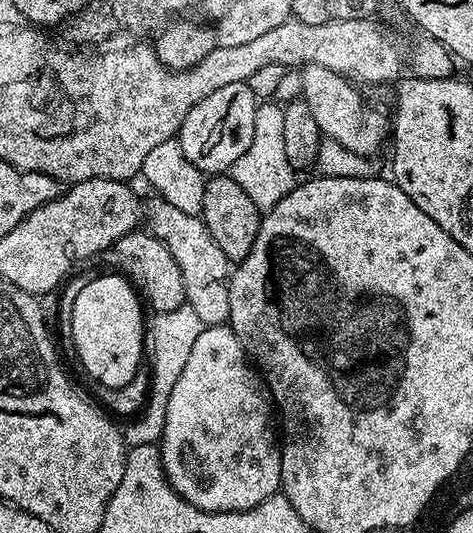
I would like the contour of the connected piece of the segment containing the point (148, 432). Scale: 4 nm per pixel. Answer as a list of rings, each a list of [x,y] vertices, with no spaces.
[[[187,305],[179,307],[178,309],[170,309],[169,311],[157,311],[151,316],[153,319],[149,318],[147,320],[145,329],[144,329],[144,354],[146,356],[146,363],[152,366],[152,371],[150,370],[150,390],[148,392],[148,397],[146,402],[143,404],[142,412],[144,411],[144,416],[141,417],[137,423],[132,423],[129,427],[125,426],[123,428],[124,432],[124,442],[129,448],[137,447],[138,445],[146,445],[147,443],[155,444],[160,438],[160,433],[164,428],[164,418],[166,417],[166,401],[170,395],[170,389],[174,387],[174,381],[178,381],[178,377],[182,375],[182,369],[186,369],[186,360],[190,357],[190,349],[194,349],[194,341],[198,341],[198,333],[202,333],[205,328],[205,323],[202,321],[202,317],[198,317],[198,313],[194,313],[194,309]]]

